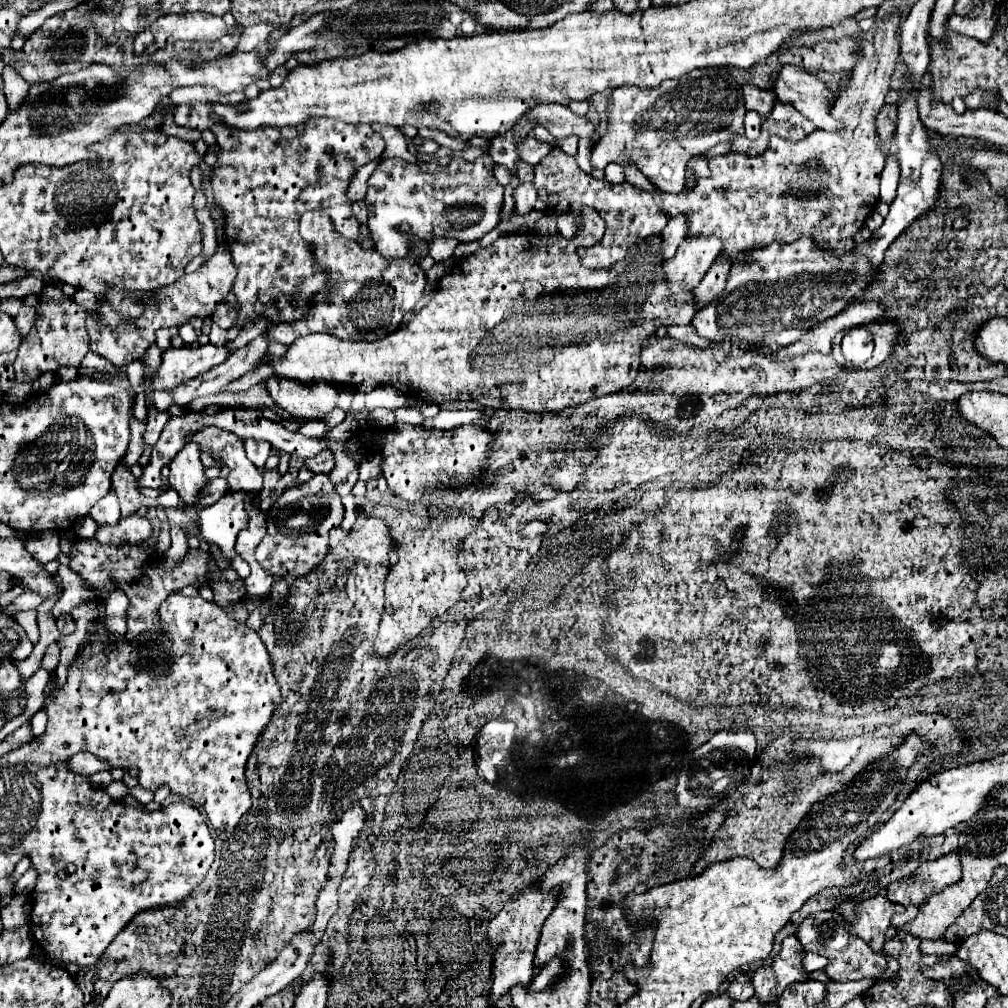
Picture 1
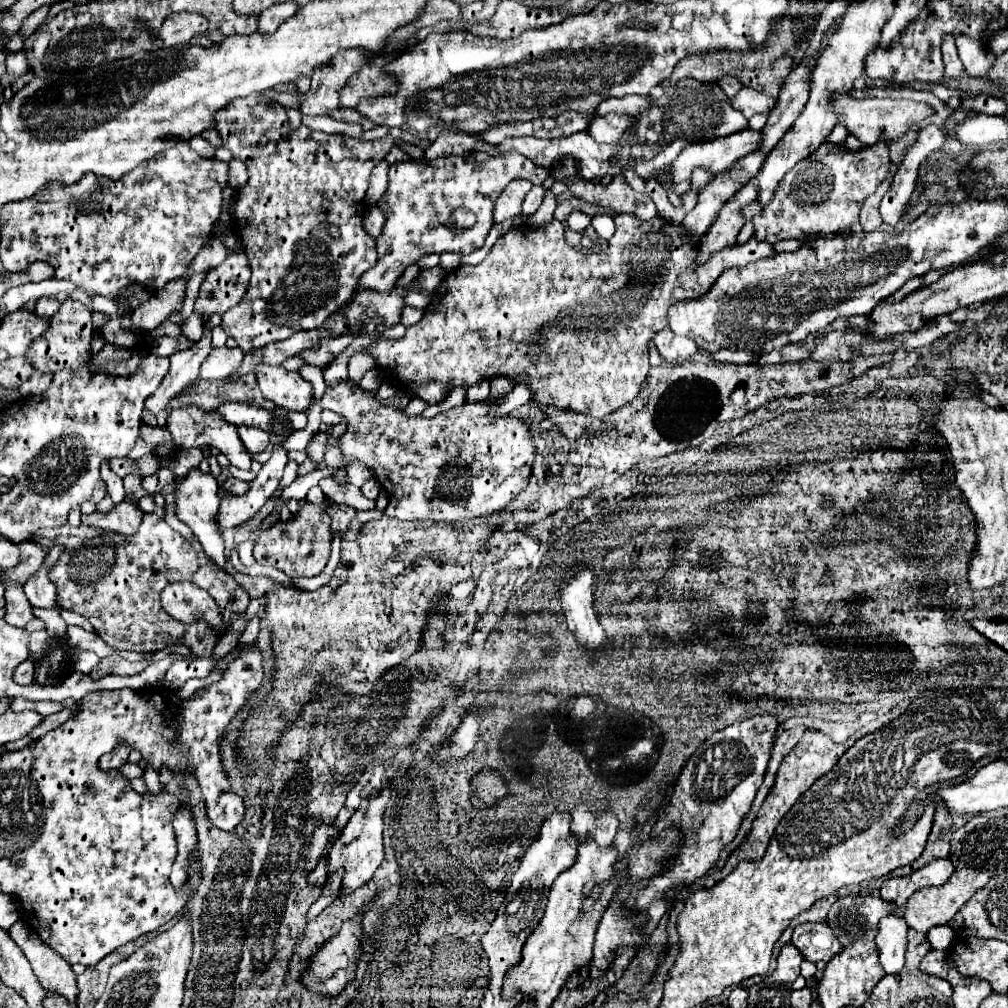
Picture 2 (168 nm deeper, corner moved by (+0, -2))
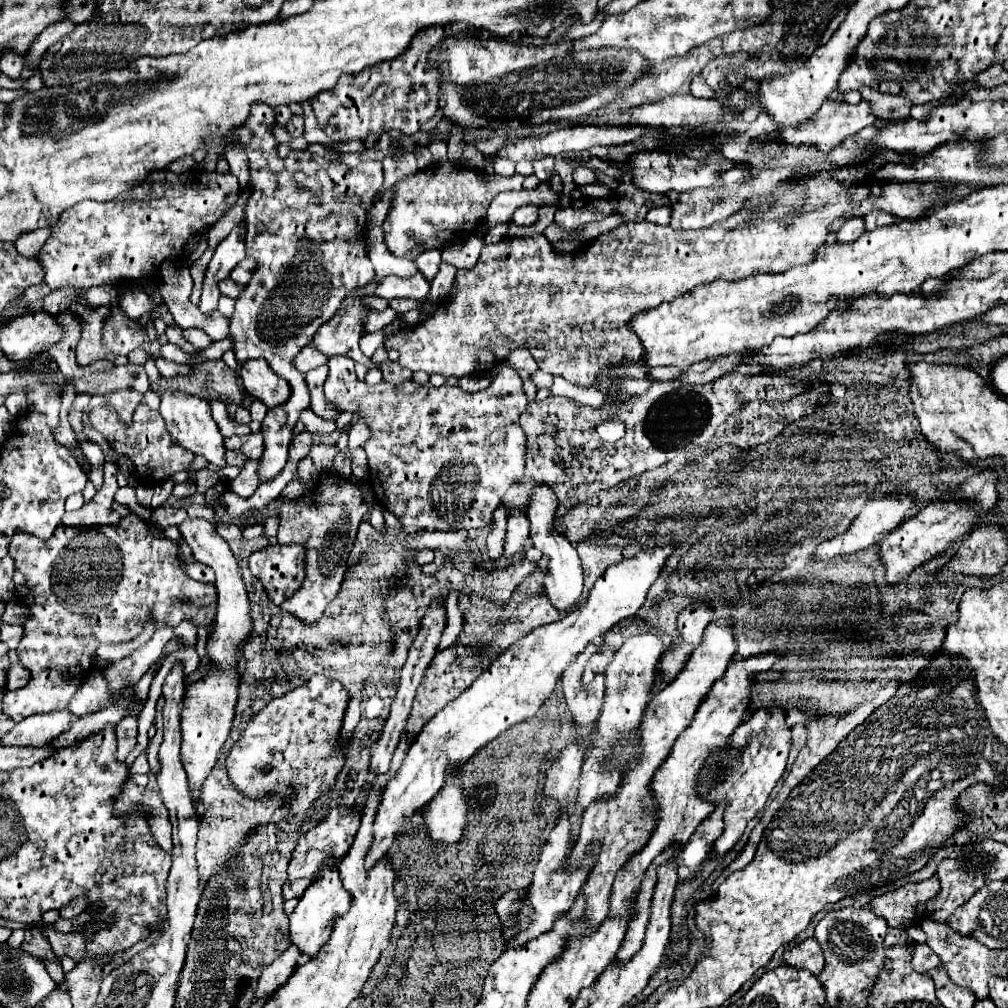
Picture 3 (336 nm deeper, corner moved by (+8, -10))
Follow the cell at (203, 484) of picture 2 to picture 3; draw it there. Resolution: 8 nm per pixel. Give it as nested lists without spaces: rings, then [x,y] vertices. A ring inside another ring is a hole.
[[[185,520],[179,524],[179,530],[183,534],[183,540],[191,546],[193,556],[197,562],[209,566],[215,572],[215,586],[217,586],[217,618],[215,618],[215,632],[211,640],[207,642],[207,654],[213,660],[213,666],[209,668],[207,676],[201,682],[195,682],[189,686],[185,696],[185,706],[181,712],[181,732],[183,732],[183,746],[181,746],[181,760],[183,768],[189,776],[189,788],[193,796],[199,796],[201,782],[215,766],[215,760],[219,758],[219,750],[223,742],[227,740],[227,734],[231,730],[235,702],[237,702],[237,688],[239,688],[239,676],[241,666],[235,658],[235,648],[245,644],[245,638],[251,636],[251,618],[249,618],[249,600],[247,592],[239,574],[237,560],[233,558],[227,542],[217,534],[215,526],[207,520]]]

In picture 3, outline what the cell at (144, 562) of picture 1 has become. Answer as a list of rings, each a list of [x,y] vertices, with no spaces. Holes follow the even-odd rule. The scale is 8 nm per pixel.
[[[129,514],[125,516],[117,526],[87,526],[87,528],[71,528],[71,526],[59,526],[55,530],[55,534],[49,538],[49,540],[39,540],[37,536],[33,534],[27,534],[27,532],[17,532],[9,544],[9,556],[15,560],[15,586],[17,586],[17,598],[21,602],[27,604],[29,608],[29,618],[25,622],[25,636],[21,640],[21,644],[17,646],[17,654],[19,654],[19,660],[23,662],[23,666],[27,666],[27,670],[31,672],[31,678],[29,682],[21,688],[21,690],[15,690],[15,692],[7,692],[5,698],[3,698],[3,712],[7,716],[11,716],[15,722],[21,722],[23,718],[31,716],[31,714],[41,714],[41,712],[53,712],[53,710],[61,710],[61,708],[67,708],[71,696],[79,690],[81,686],[81,676],[83,672],[89,670],[89,664],[87,662],[87,652],[93,652],[99,644],[127,644],[131,640],[135,640],[141,630],[145,628],[145,624],[149,620],[155,622],[155,626],[171,626],[175,628],[181,620],[191,620],[197,628],[205,628],[207,630],[207,636],[211,636],[211,632],[215,630],[215,584],[209,584],[209,582],[197,582],[193,578],[189,578],[183,570],[183,562],[179,558],[179,548],[175,542],[171,542],[163,532],[161,528],[157,528],[153,522],[149,520],[141,520],[137,514]],[[111,566],[115,568],[115,574],[121,574],[119,576],[119,586],[115,588],[115,592],[111,592]],[[175,596],[187,596],[187,602],[181,604],[181,606],[175,606],[173,600]]]

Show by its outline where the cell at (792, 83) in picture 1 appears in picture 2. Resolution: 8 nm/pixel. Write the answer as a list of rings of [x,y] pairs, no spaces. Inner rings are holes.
[[[847,94],[847,96],[835,96],[835,114],[837,114],[837,122],[841,122],[849,128],[849,134],[857,136],[865,144],[877,144],[879,140],[895,142],[909,132],[919,132],[921,122],[925,118],[929,118],[933,114],[933,110],[931,110],[931,106],[927,106],[923,102],[909,102],[909,100],[897,100],[897,98],[869,98],[869,96],[857,100],[857,98]]]

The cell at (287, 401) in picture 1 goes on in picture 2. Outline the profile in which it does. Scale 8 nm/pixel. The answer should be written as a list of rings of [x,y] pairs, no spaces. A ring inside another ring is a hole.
[[[259,364],[257,384],[267,400],[291,412],[305,412],[313,400],[313,386],[299,372],[287,372],[281,366]]]

